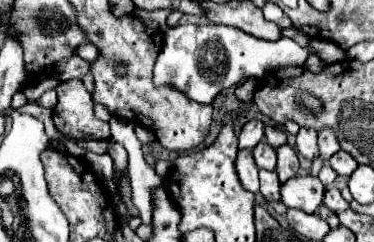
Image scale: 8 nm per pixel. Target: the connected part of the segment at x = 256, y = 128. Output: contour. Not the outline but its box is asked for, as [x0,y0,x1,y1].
[238,120,264,150]

